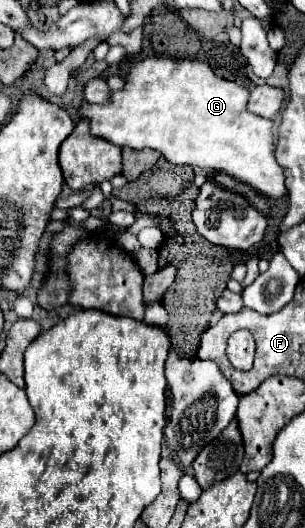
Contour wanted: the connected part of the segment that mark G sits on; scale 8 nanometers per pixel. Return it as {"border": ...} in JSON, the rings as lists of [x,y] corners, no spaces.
{"border":[[[146,58],[136,62],[126,78],[126,88],[114,92],[108,106],[86,104],[82,114],[90,120],[90,132],[102,136],[118,146],[130,146],[136,150],[158,150],[172,164],[190,164],[206,170],[218,170],[248,184],[266,198],[280,200],[288,194],[284,168],[274,156],[274,122],[248,110],[250,90],[233,80],[216,76],[208,64],[198,60],[174,60],[174,58]]]}

